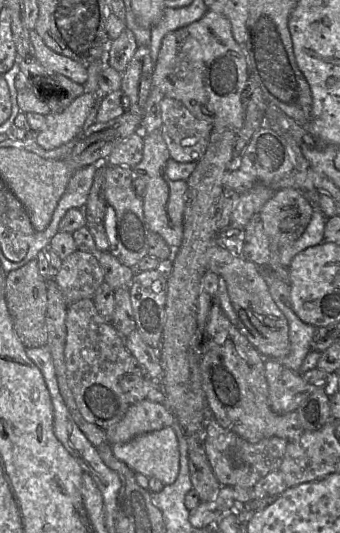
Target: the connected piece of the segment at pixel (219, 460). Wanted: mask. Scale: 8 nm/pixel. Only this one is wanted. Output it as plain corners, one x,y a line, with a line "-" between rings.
208,415
206,419
205,452
213,473
222,486
253,488
267,474
279,470
288,443
288,440
281,437
251,443
222,427
212,416

